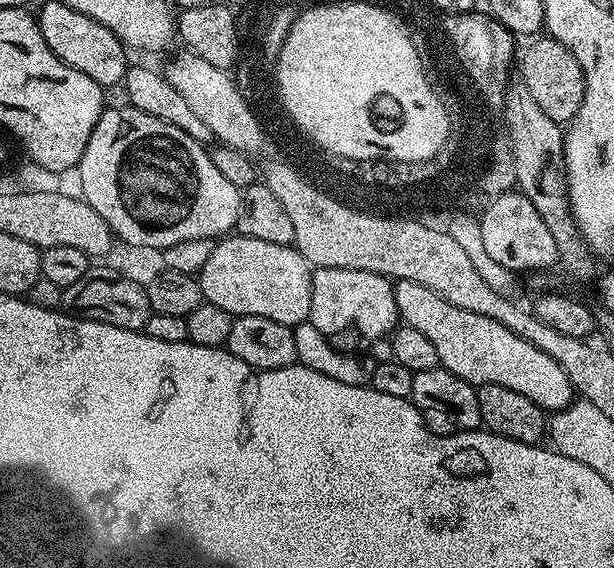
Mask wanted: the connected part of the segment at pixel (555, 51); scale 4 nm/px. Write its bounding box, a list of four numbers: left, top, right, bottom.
[519,35,585,123]

